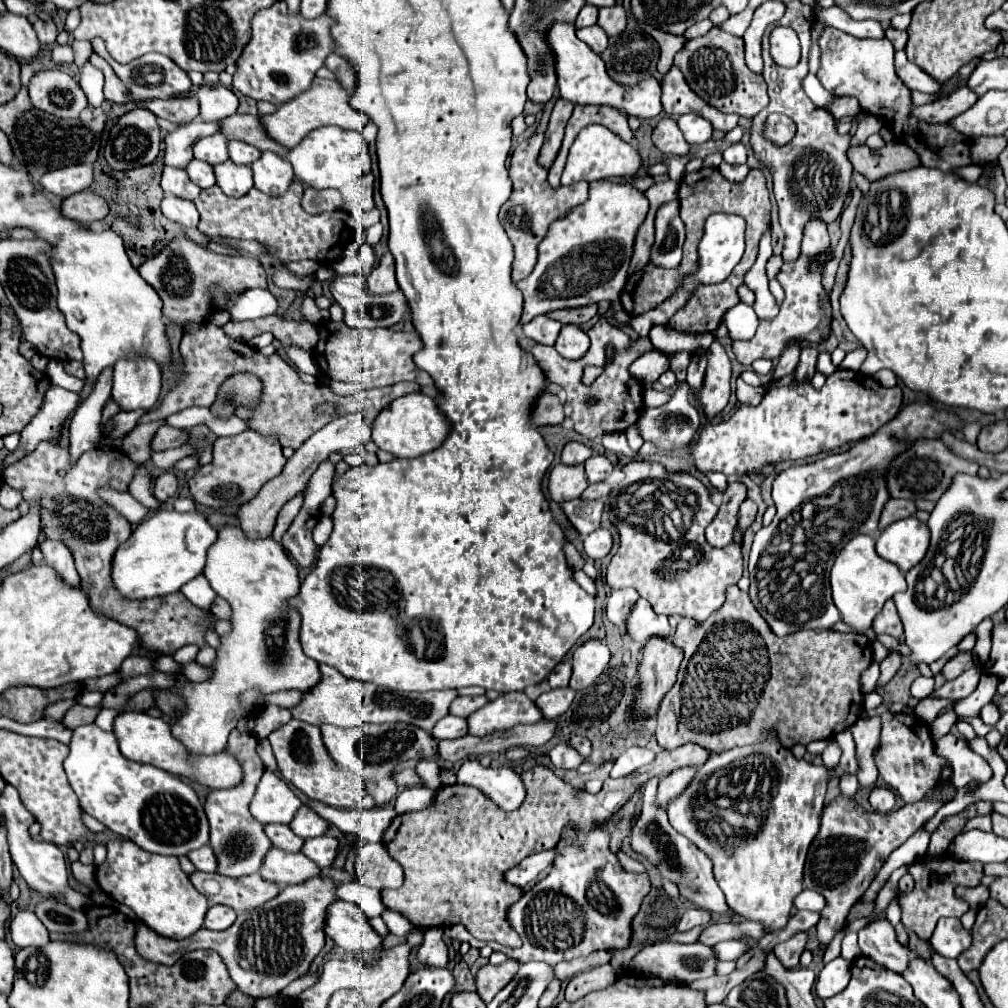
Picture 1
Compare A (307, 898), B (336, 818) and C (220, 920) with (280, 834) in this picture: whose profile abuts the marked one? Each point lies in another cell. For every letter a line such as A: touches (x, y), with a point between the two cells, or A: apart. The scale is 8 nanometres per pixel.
A: apart
B: apart
C: apart

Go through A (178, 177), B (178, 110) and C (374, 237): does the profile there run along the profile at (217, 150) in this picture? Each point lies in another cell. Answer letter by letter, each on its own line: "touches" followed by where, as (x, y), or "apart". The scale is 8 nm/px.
A: apart
B: apart
C: apart

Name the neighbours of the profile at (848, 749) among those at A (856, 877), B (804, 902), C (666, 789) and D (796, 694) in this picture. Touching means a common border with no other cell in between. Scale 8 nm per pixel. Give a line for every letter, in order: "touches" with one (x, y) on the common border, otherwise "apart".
A: touches (809, 847)
B: touches (796, 896)
C: touches (683, 789)
D: touches (753, 744)

